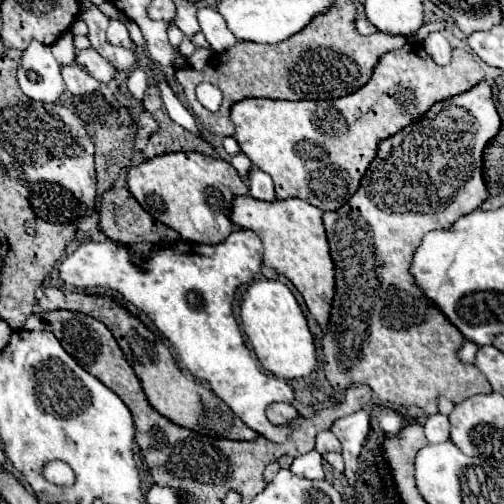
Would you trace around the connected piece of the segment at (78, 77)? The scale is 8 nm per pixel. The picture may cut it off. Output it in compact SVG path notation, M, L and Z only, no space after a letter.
M78 64L62 66L62 78L72 94L90 94L100 88L100 82L88 76L88 72L84 72L84 68L80 68Z

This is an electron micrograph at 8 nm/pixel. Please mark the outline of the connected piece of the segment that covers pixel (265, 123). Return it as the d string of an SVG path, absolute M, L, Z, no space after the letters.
M408 42L408 44L404 44L402 48L384 54L384 56L380 58L380 62L378 62L378 66L376 66L370 82L368 82L364 88L360 88L358 92L354 92L354 94L348 94L348 96L336 98L336 100L326 100L326 102L304 102L304 100L302 100L302 102L288 102L288 100L270 100L270 98L244 98L244 100L232 104L232 108L230 108L230 120L232 120L234 126L236 126L234 138L236 138L236 142L240 144L240 150L252 160L252 164L254 164L256 168L264 170L264 172L274 180L274 188L276 188L276 196L278 196L278 198L292 198L292 196L294 196L294 198L302 198L302 200L310 202L312 206L316 206L316 208L320 208L320 210L326 212L326 210L338 210L342 204L346 204L346 202L352 198L352 194L354 194L354 192L358 190L358 186L360 186L360 178L364 176L364 172L366 172L366 168L370 166L370 162L376 158L380 140L386 140L388 136L394 136L396 132L400 132L402 128L406 128L408 124L412 124L414 120L422 118L422 116L432 108L434 102L440 102L440 100L446 100L446 98L450 98L450 96L462 94L462 92L470 90L474 84L478 84L480 80L484 80L484 70L482 70L480 58L478 58L476 54L472 54L472 52L464 50L464 48L456 48L454 54L452 54L452 62L450 62L448 66L438 66L438 64L424 52L424 48L422 48L420 44Z

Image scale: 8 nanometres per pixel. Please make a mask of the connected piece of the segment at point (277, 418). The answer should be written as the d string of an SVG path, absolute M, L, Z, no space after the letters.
M280 404L280 406L270 406L268 408L268 420L272 424L286 424L296 416L296 408L292 404Z

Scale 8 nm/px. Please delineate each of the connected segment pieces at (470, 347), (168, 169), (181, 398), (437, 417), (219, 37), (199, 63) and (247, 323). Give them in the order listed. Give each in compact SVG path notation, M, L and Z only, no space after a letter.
M464 342L460 348L458 348L458 358L462 360L462 362L474 362L474 358L476 358L476 350L478 350L478 346L474 344L474 342Z
M170 152L128 168L128 190L156 220L174 228L184 240L220 244L236 226L230 222L230 202L236 194L248 194L238 172L222 158L200 152Z
M48 286L42 292L42 298L38 300L42 310L72 310L72 312L82 312L92 318L98 318L104 322L110 332L114 334L116 342L120 344L128 364L134 368L136 376L142 382L144 394L148 396L148 402L156 412L160 412L164 418L172 420L178 426L184 426L188 430L208 434L212 438L230 438L230 440L254 440L258 434L250 430L222 400L218 400L212 390L208 390L202 384L196 384L194 378L186 376L174 362L168 346L156 338L138 318L134 318L128 310L118 306L116 302L100 296L86 296L86 294L76 294L68 292L62 288Z
M434 414L426 420L424 424L424 430L426 430L426 438L432 442L432 444L438 444L438 442L446 442L448 436L450 436L450 424L448 424L448 418L442 416L442 414Z
M200 8L198 22L212 52L224 52L236 44L236 36L228 30L224 16L216 8Z
M198 48L198 50L188 58L188 64L190 64L192 68L196 68L196 70L204 70L204 66L206 66L208 60L210 60L210 56L212 56L212 52L210 52L208 48Z
M256 280L252 282L240 302L240 320L250 346L260 364L278 378L292 380L308 376L316 366L316 346L308 330L306 318L286 284L278 280Z

